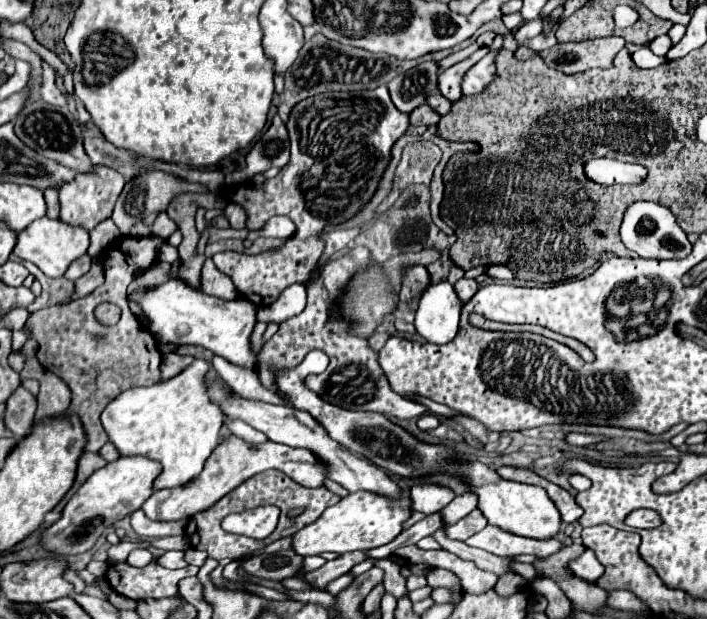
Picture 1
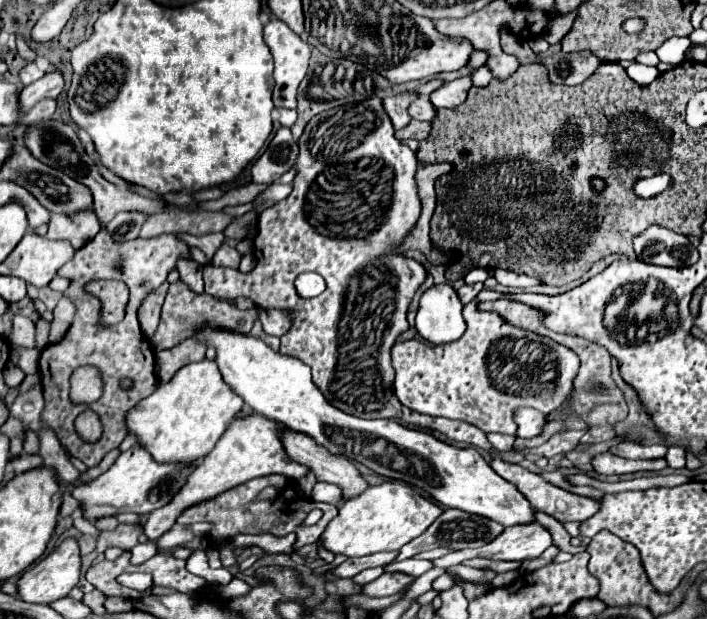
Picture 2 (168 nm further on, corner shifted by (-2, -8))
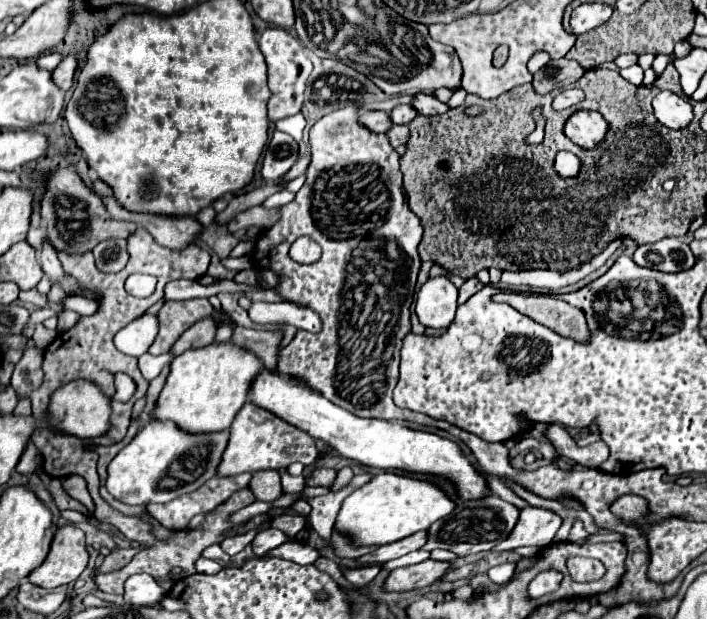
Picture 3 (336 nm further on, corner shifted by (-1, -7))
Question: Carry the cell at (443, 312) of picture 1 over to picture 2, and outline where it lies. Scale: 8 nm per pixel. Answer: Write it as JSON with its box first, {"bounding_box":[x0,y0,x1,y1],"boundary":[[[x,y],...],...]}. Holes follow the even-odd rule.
{"bounding_box":[415,284,465,344],"boundary":[[[435,284],[429,290],[425,290],[419,300],[419,310],[417,310],[417,318],[415,318],[417,332],[431,344],[445,344],[445,342],[459,340],[461,334],[465,332],[465,320],[461,316],[461,310],[463,310],[463,304],[461,304],[457,292],[453,290],[453,286]]]}

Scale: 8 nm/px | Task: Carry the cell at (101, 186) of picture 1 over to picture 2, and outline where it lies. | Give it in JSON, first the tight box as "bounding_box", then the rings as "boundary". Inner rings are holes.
{"bounding_box":[49,210,101,250],"boundary":[[[85,210],[83,214],[75,214],[75,218],[67,218],[65,214],[53,214],[49,222],[49,240],[67,240],[75,250],[87,244],[101,230],[99,220],[93,210]]]}

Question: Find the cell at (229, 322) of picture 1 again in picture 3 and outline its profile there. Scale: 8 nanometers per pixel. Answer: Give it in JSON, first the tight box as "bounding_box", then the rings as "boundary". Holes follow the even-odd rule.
{"bounding_box":[248,369,490,501],"boundary":[[[262,369],[260,375],[256,375],[256,381],[252,381],[248,399],[254,405],[284,419],[286,423],[310,433],[310,437],[322,439],[330,449],[334,449],[342,457],[356,459],[366,467],[376,467],[384,471],[400,469],[404,473],[444,477],[454,485],[462,501],[482,499],[490,495],[486,477],[474,467],[472,459],[460,449],[458,443],[438,437],[434,433],[408,429],[400,423],[382,421],[382,419],[362,419],[330,403],[328,399],[322,397],[322,393],[316,393],[316,389],[310,389],[304,381],[296,377]]]}

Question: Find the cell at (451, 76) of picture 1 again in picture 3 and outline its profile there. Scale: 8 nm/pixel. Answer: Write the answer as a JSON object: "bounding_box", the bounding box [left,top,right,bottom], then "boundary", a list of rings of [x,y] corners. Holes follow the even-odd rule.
{"bounding_box":[412,93,450,115],"boundary":[[[416,93],[412,105],[422,115],[442,115],[442,113],[446,113],[450,109],[448,103],[438,101],[432,93]]]}

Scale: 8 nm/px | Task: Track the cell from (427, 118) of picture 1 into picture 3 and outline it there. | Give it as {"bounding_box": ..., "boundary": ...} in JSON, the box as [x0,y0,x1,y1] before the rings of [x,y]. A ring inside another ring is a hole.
{"bounding_box":[386,125,410,147],"boundary":[[[392,125],[392,129],[386,133],[388,139],[390,139],[390,143],[392,143],[392,147],[406,145],[408,143],[408,137],[410,137],[408,131],[410,131],[408,125]]]}

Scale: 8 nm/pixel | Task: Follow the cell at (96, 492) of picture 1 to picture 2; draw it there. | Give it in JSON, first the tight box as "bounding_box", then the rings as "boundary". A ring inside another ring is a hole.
{"bounding_box":[73,446,195,520],"boundary":[[[133,446],[115,460],[115,464],[101,474],[99,478],[87,482],[85,486],[73,488],[73,498],[79,500],[83,508],[83,516],[87,520],[95,520],[101,516],[115,516],[119,512],[135,512],[149,514],[173,500],[173,496],[183,488],[189,474],[195,470],[195,464],[173,464],[173,462],[157,462],[143,446]]]}

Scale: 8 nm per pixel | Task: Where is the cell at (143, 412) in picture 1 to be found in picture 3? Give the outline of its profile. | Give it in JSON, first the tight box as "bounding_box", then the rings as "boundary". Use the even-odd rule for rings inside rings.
{"bounding_box":[150,343,262,433],"boundary":[[[210,343],[178,355],[170,365],[166,385],[150,413],[156,421],[174,421],[186,433],[216,433],[228,429],[248,401],[250,381],[260,373],[262,361],[232,343]]]}

